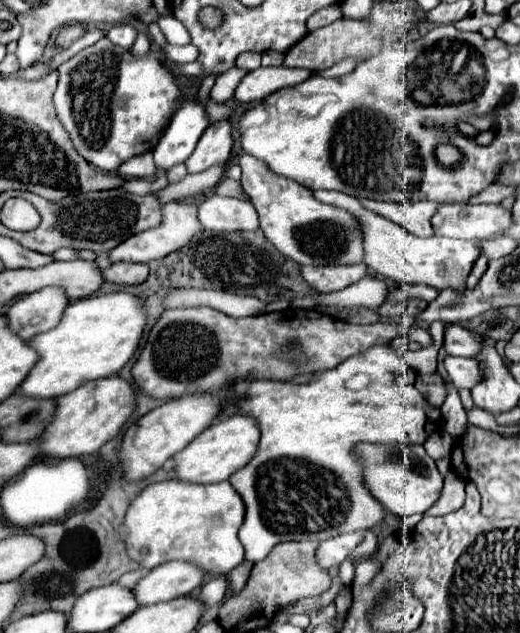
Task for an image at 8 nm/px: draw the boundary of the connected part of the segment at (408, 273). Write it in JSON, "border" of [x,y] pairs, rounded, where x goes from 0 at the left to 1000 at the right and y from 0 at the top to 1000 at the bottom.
{"border":[[[604,300],[604,310],[623,322],[662,329],[665,335],[685,341],[685,348],[696,357],[700,414],[715,430],[731,436],[746,436],[777,449],[819,449],[838,458],[854,458],[854,455],[892,458],[896,436],[904,433],[915,408],[927,401],[927,395],[919,392],[927,379],[873,379],[873,376],[854,376],[854,373],[831,373],[831,376],[792,373],[769,354],[704,332],[681,310],[669,310],[662,303]]]}

